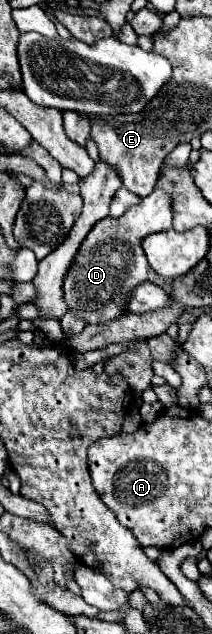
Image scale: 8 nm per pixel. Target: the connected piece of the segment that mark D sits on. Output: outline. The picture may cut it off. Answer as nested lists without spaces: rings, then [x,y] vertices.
[[[155,188],[137,206],[131,206],[121,218],[103,218],[93,226],[81,244],[63,282],[69,310],[87,324],[101,324],[125,312],[129,290],[147,280],[149,262],[141,250],[141,240],[153,232],[169,230],[173,220],[173,198],[169,192]]]

